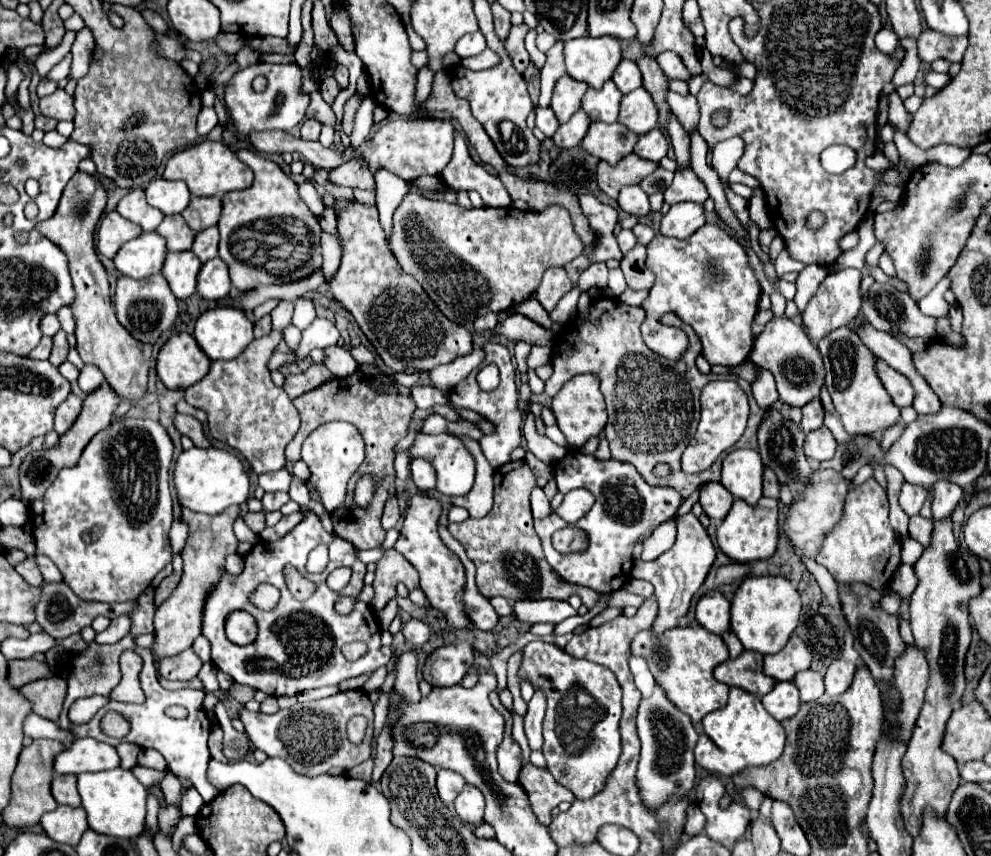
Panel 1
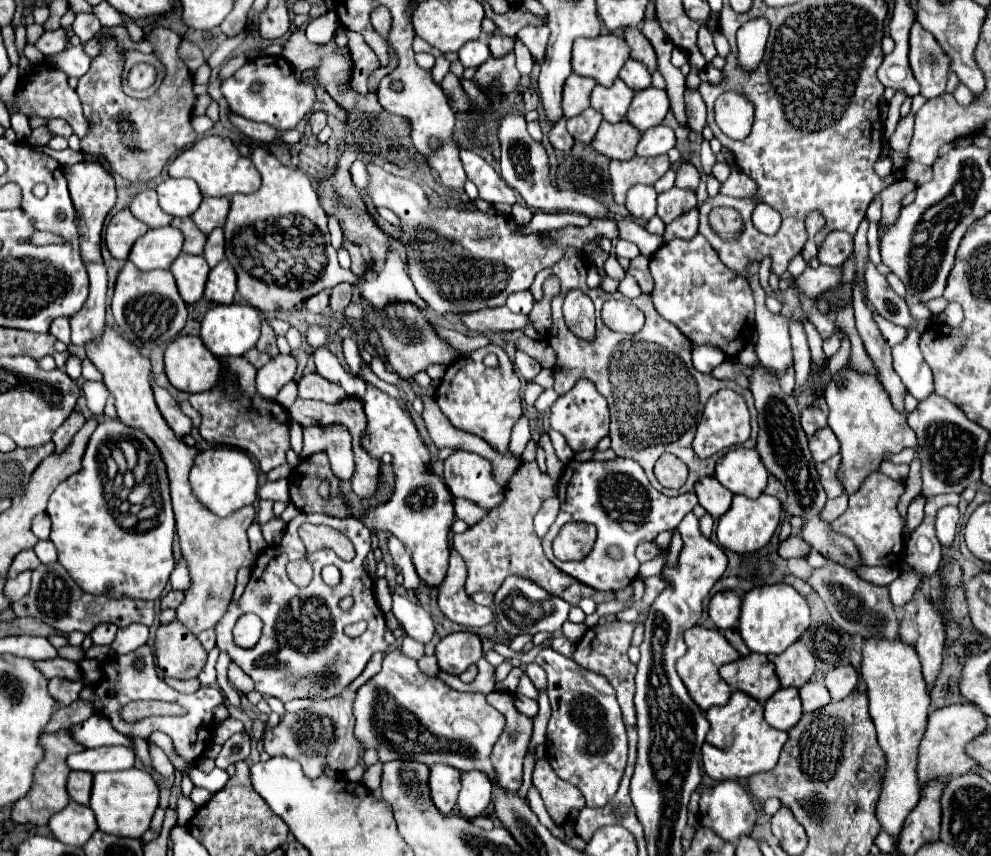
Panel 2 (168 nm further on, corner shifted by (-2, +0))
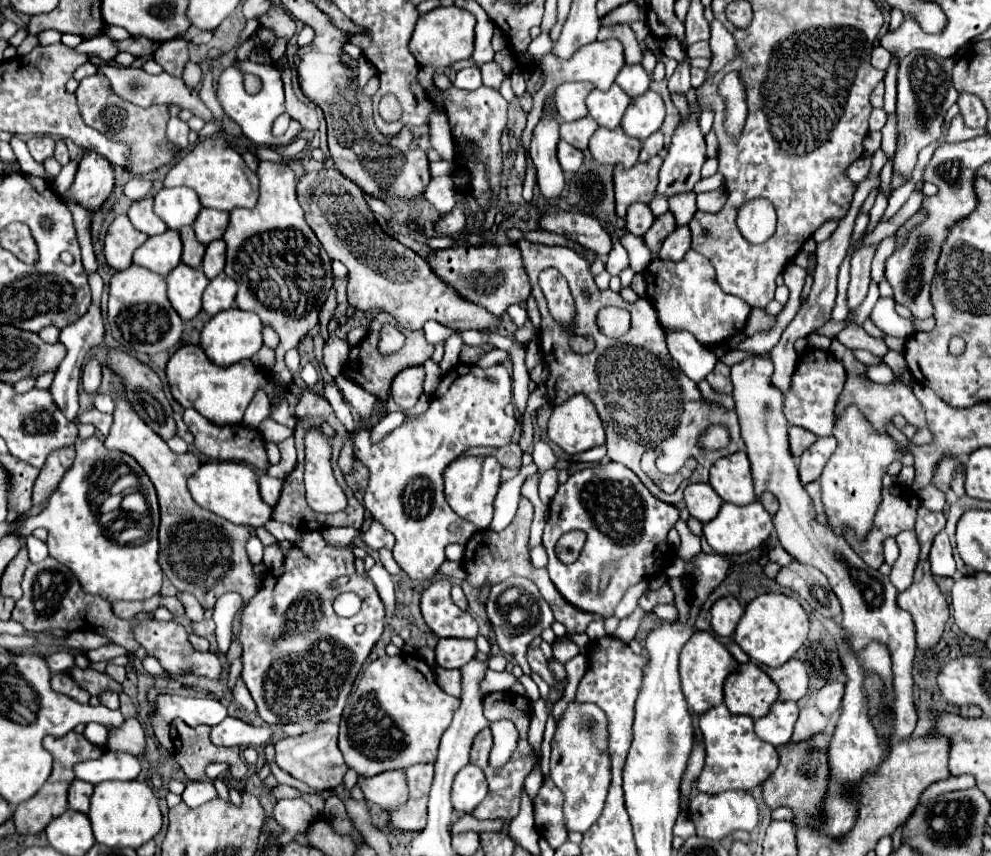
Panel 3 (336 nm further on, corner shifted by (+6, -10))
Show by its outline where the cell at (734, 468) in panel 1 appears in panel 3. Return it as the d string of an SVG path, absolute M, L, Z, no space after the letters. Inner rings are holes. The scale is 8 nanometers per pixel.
M737 452L717 460L711 468L709 484L725 502L743 506L755 500L751 466L745 452Z

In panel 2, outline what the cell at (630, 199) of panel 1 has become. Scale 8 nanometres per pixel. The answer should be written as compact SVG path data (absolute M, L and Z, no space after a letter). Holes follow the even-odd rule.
M641 184L633 186L627 192L625 206L631 212L631 216L639 220L649 220L655 216L657 210L657 192L653 190L653 186L641 186Z

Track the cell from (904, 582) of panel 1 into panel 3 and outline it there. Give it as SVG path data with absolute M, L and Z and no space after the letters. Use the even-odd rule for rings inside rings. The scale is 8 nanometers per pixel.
M925 506L919 508L919 516L917 516L917 524L915 524L915 532L921 544L921 560L929 558L929 550L933 544L933 538L945 528L945 514L943 512L931 512Z

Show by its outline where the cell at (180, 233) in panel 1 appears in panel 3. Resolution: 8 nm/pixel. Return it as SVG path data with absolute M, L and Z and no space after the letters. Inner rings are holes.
M183 226L179 232L181 232L181 240L183 240L183 262L187 266L197 268L203 260L205 246L195 238L195 232L191 226Z

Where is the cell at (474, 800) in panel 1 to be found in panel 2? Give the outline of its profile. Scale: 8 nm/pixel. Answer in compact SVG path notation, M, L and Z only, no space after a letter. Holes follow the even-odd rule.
M465 772L461 778L461 792L457 800L457 808L463 818L477 818L491 802L491 782L481 772Z

